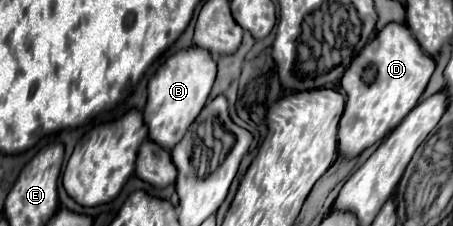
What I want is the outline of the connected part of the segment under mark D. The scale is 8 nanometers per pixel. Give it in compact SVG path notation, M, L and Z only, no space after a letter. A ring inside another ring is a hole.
M388 23L358 53L358 57L352 61L352 65L346 69L346 73L340 79L340 89L346 93L346 109L344 109L344 115L340 119L340 127L338 127L338 151L340 151L340 155L344 155L346 159L354 159L364 149L368 149L370 145L382 141L388 133L392 133L392 129L396 129L400 125L400 121L418 105L418 99L424 93L432 73L434 73L434 59L420 49L420 45L412 37L410 29L406 25L400 25L400 23ZM364 73L376 73L376 79L368 85L362 79Z

